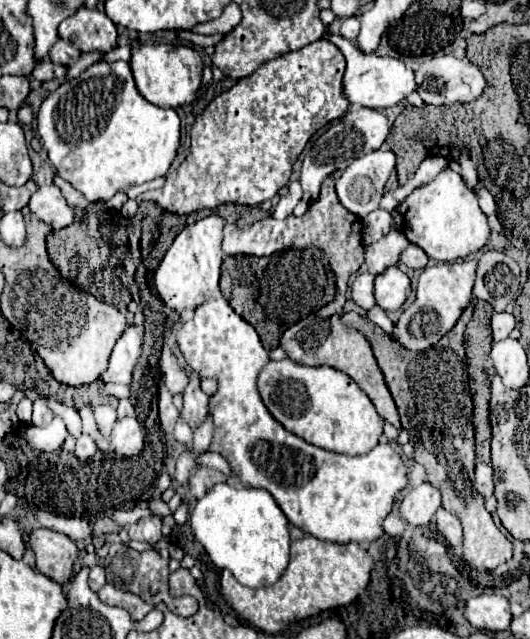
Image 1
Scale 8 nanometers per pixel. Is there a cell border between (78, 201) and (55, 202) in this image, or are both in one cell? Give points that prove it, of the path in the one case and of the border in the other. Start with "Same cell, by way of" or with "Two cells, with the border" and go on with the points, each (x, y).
Two cells, with the border (54, 184), (55, 186), (58, 186), (61, 189), (62, 195), (66, 198), (66, 203), (69, 203), (69, 206), (74, 207), (76, 211)

